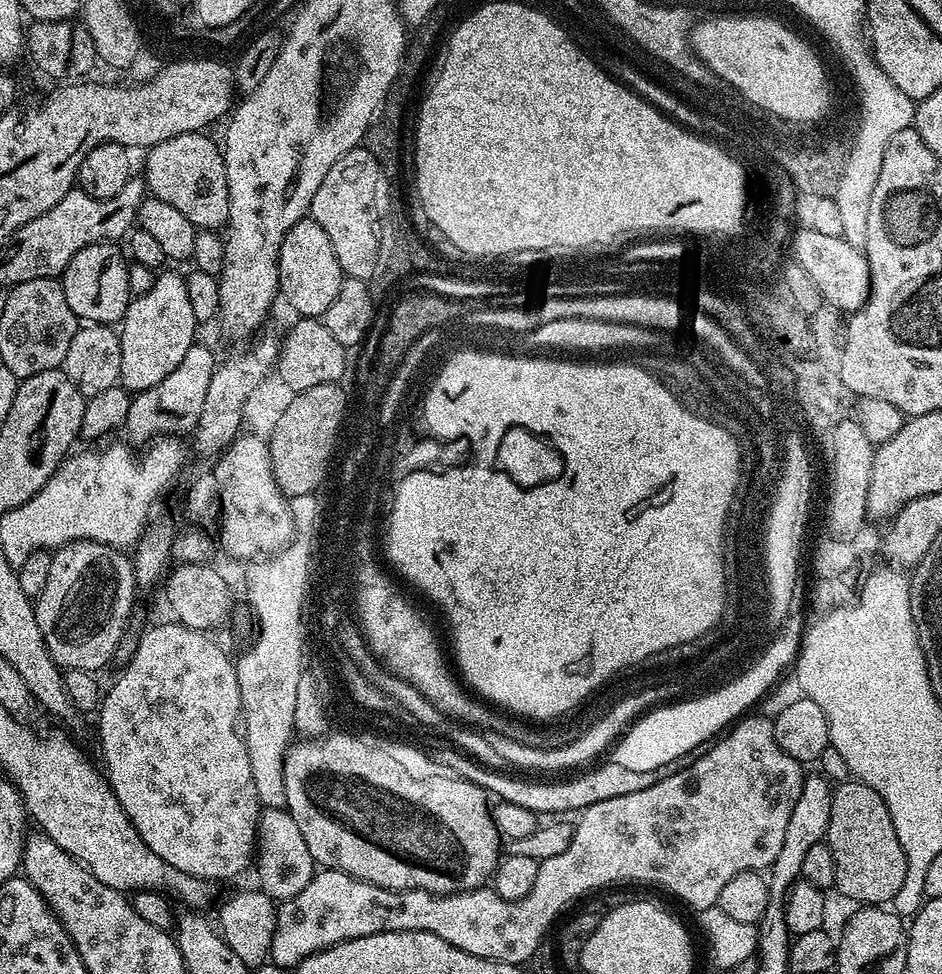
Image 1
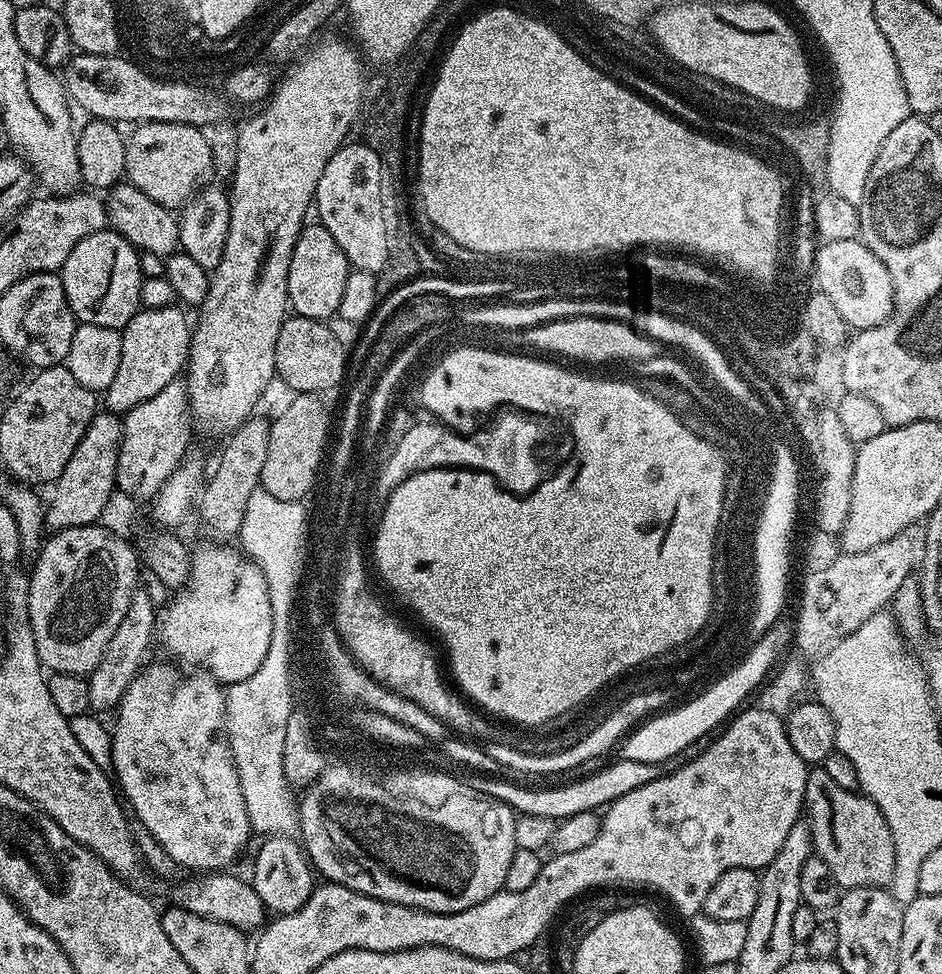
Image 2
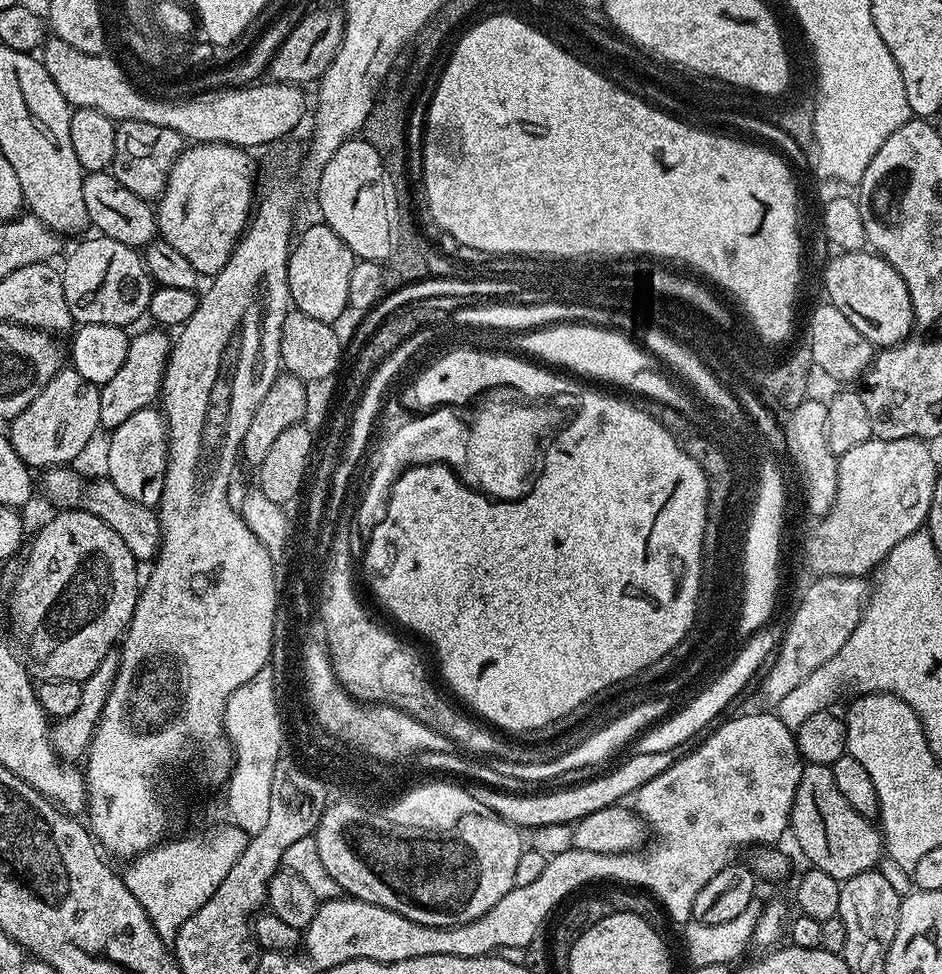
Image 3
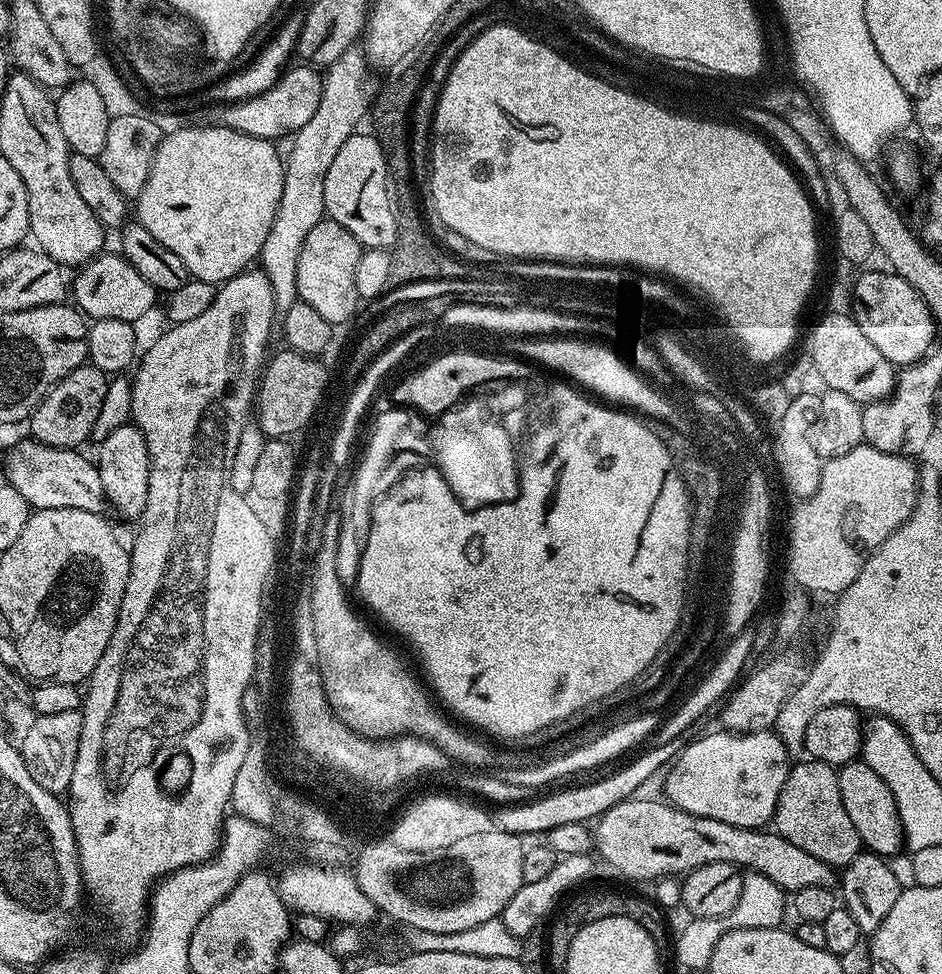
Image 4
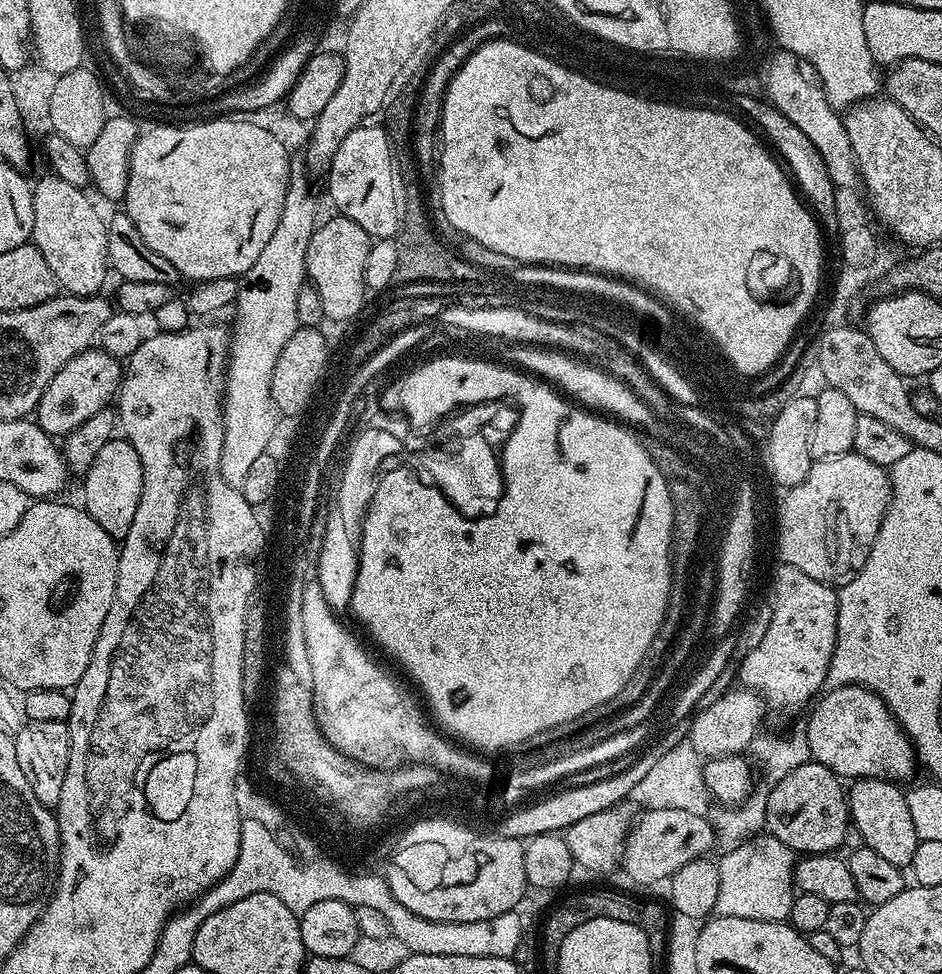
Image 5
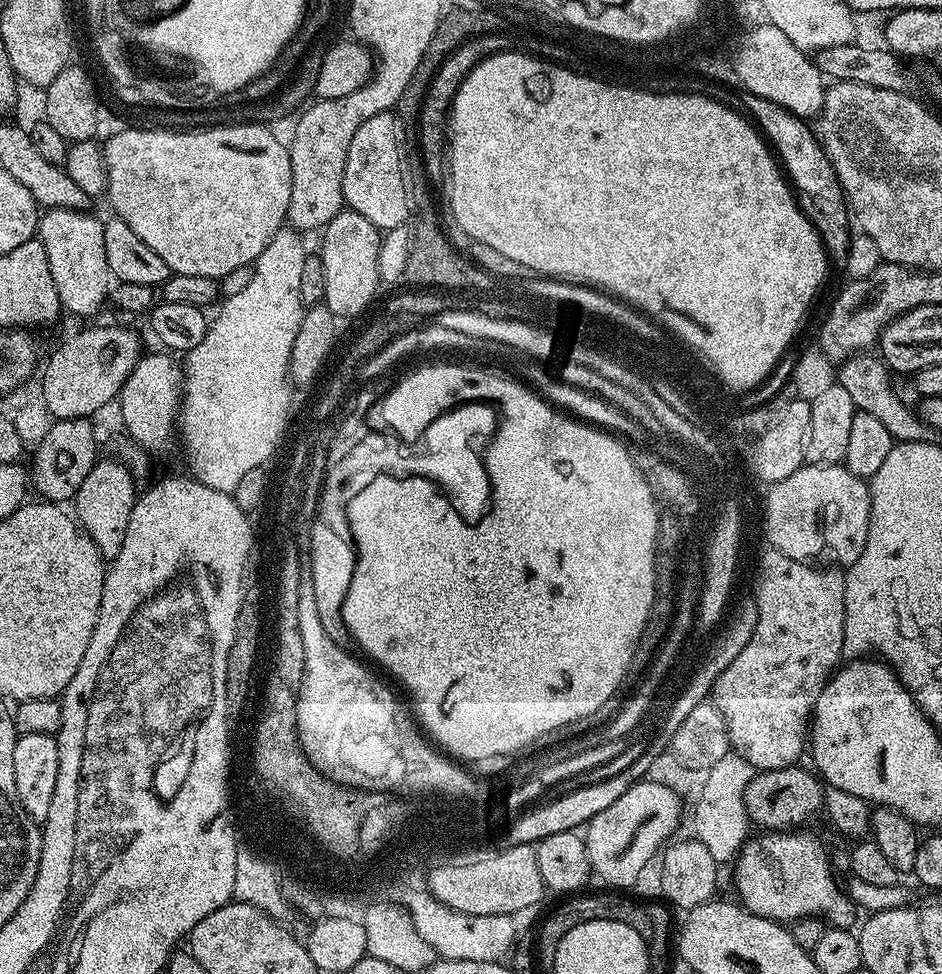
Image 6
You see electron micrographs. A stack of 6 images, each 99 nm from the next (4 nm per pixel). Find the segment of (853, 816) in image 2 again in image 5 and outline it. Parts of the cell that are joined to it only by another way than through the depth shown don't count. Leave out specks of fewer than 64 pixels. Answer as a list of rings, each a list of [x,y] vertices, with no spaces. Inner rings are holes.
[[[815,762],[800,764],[786,778],[772,785],[764,811],[767,835],[778,838],[796,854],[835,853],[850,834],[846,788],[841,777]]]

